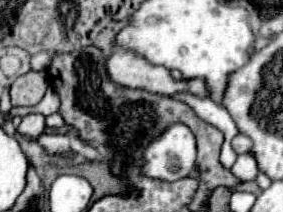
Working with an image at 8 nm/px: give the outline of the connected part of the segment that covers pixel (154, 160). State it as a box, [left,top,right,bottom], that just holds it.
[142,124,196,182]

